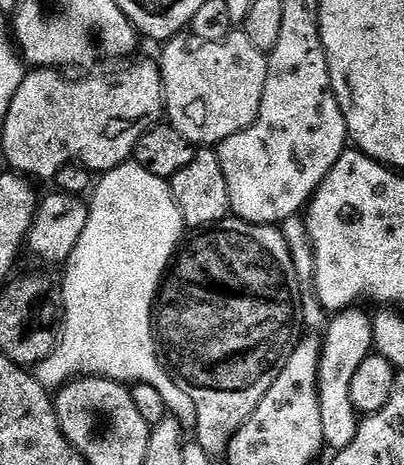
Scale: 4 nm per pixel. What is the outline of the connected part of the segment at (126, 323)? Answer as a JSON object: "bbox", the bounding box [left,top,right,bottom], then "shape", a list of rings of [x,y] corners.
{"bbox":[35,160,197,427],"shape":[[[130,160],[121,166],[116,166],[113,170],[104,171],[100,175],[96,185],[92,187],[92,198],[93,203],[90,201],[87,206],[89,219],[83,228],[83,236],[79,236],[79,240],[75,244],[68,262],[64,263],[63,266],[63,270],[65,270],[65,283],[62,286],[60,283],[59,292],[61,288],[61,298],[65,301],[65,327],[59,330],[59,345],[53,353],[36,365],[35,377],[46,388],[59,388],[74,376],[111,378],[113,381],[122,384],[136,384],[138,382],[151,384],[151,388],[155,388],[155,392],[159,392],[159,396],[163,396],[166,411],[169,411],[181,423],[182,427],[192,427],[197,420],[197,409],[193,406],[191,396],[187,396],[187,392],[183,392],[183,388],[179,388],[173,383],[172,378],[169,377],[168,372],[163,368],[161,359],[157,357],[157,343],[153,340],[153,304],[157,297],[157,292],[161,288],[161,283],[171,265],[171,259],[182,245],[183,237],[181,238],[181,233],[186,233],[187,230],[183,216],[177,207],[177,202],[173,198],[170,183],[164,178],[147,172],[147,168],[143,168],[137,161]]]}

